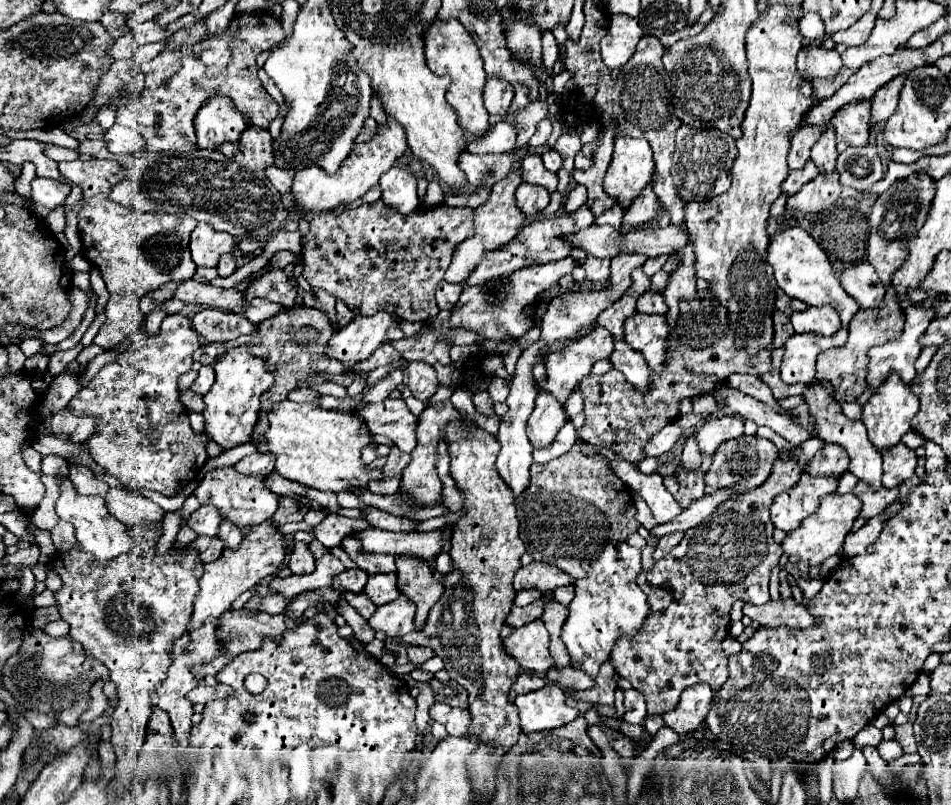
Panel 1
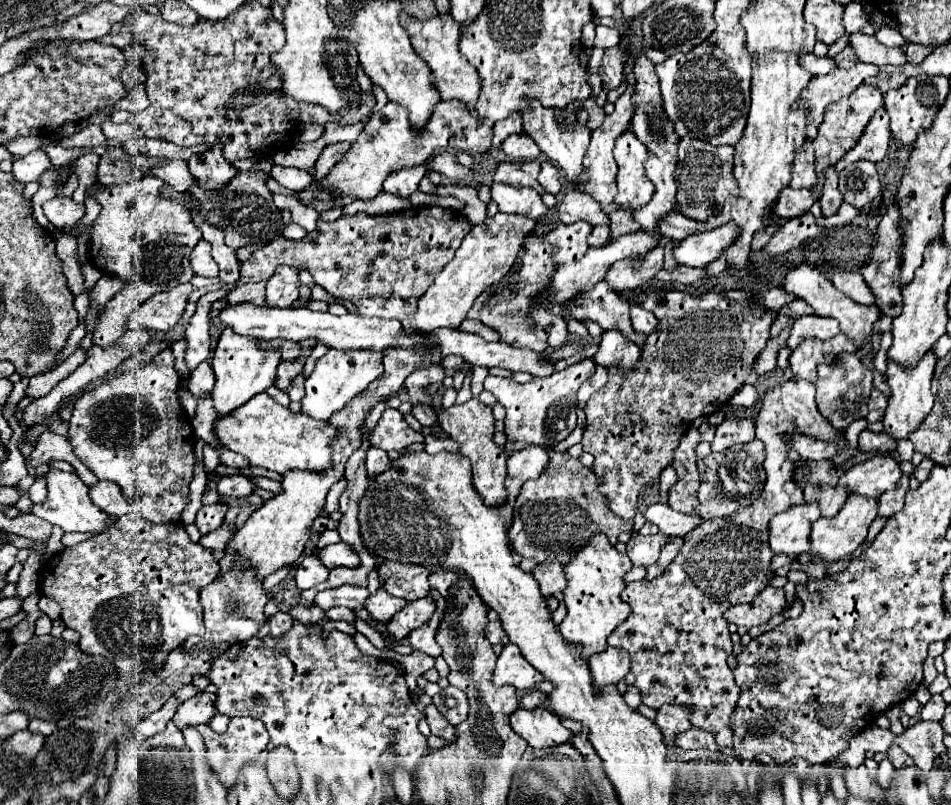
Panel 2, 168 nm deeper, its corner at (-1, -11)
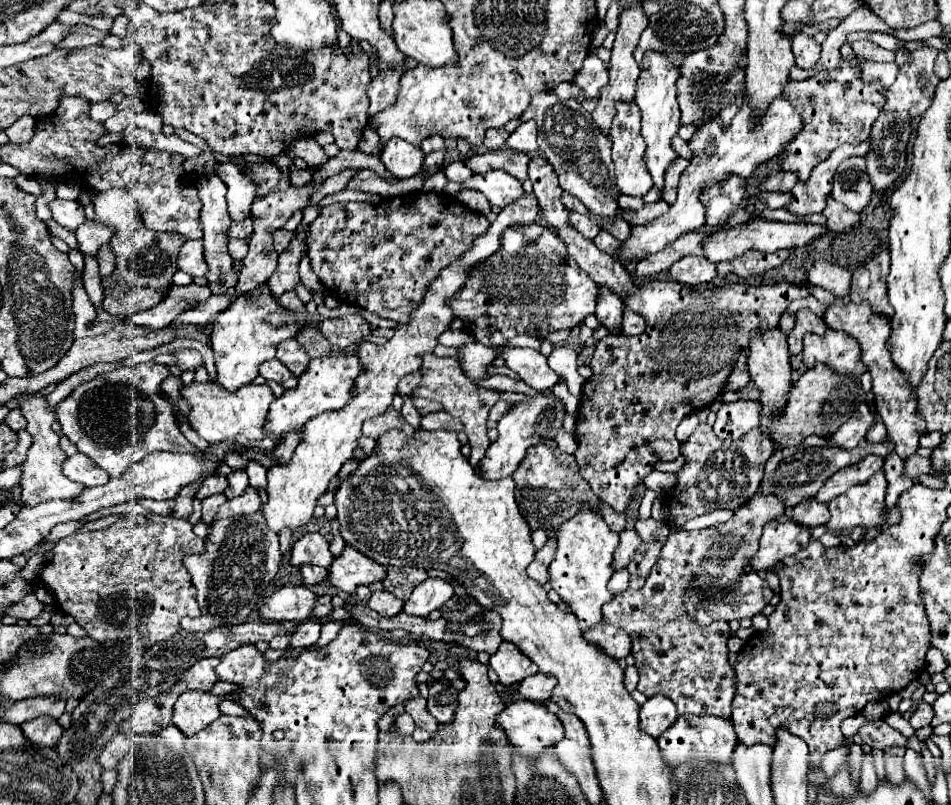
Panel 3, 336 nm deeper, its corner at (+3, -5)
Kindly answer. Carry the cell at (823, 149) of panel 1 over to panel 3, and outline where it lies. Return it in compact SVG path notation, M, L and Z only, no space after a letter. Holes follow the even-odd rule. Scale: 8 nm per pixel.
M828 195L828 205L826 205L826 209L822 213L828 219L828 229L834 231L834 233L844 233L846 229L850 229L860 219L858 213L846 209L846 205L834 201L832 195Z

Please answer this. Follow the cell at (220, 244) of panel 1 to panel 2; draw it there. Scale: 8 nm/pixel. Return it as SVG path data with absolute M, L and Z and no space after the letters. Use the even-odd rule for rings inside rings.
M203 239L198 242L190 255L190 265L194 275L200 277L218 277L218 265L214 263L211 255L212 247Z

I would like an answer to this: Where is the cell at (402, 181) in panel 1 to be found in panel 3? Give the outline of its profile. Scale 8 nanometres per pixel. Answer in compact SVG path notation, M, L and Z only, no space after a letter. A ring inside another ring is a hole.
M402 139L390 141L390 145L386 145L386 149L380 157L382 157L382 163L386 165L386 169L398 179L414 177L416 173L420 173L422 163L424 163L422 149L410 145L408 141L402 141Z

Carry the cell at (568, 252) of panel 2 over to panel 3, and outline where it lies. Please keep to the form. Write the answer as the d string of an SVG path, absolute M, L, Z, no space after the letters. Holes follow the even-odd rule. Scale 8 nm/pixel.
M570 213L570 225L574 227L574 229L578 229L586 239L594 239L596 235L598 235L598 231L600 231L600 227L596 225L596 221L594 219L590 219L590 217L586 217L586 215L580 215L580 213Z

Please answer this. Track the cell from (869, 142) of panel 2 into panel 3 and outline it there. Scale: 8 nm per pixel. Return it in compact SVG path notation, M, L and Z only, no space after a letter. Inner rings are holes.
M866 139L858 145L844 143L844 145L836 147L826 161L822 161L820 165L814 167L808 181L798 181L794 185L794 189L792 189L794 199L790 201L790 205L786 205L786 209L796 215L820 213L826 207L826 197L832 189L836 167L850 157L856 157L856 155L866 157L866 153L870 151L870 145L872 145L872 139Z

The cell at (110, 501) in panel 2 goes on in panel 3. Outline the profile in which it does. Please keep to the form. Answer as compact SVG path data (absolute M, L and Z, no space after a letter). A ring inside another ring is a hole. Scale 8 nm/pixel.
M76 453L72 457L66 459L66 463L62 465L62 471L68 479L82 483L84 487L98 487L98 485L106 485L108 475L104 469L100 469L98 465L94 465L94 461L90 461L90 457Z

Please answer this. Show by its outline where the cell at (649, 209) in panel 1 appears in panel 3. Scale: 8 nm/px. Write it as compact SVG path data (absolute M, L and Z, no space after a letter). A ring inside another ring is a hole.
M648 51L644 55L634 101L642 111L642 137L648 145L646 153L644 153L644 163L652 175L654 187L658 191L664 189L666 169L678 159L676 151L672 149L672 139L680 127L680 109L678 109L678 101L676 101L676 79L678 79L676 65L670 63L662 53Z

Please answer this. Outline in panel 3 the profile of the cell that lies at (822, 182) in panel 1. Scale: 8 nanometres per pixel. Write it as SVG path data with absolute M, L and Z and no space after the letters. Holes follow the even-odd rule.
M750 249L742 257L734 257L732 261L716 263L716 269L718 269L718 275L736 273L738 277L746 279L746 277L752 277L752 275L758 275L758 273L764 273L768 269L782 265L788 255L790 255L788 249L774 251L774 253L762 253L762 251Z

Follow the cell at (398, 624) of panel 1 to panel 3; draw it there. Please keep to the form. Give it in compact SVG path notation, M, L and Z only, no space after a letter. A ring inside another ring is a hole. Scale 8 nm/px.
M426 579L424 583L420 583L412 591L412 595L404 603L402 611L408 613L408 615L426 617L434 609L440 609L452 595L454 595L454 591L452 591L452 585L448 581L444 581L444 579Z

